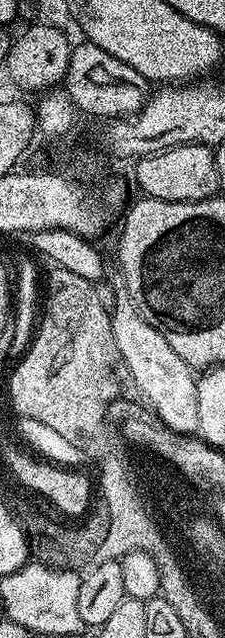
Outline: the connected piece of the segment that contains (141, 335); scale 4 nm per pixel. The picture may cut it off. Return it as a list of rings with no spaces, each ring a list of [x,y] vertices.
[[[119,292],[115,298],[115,306],[110,307],[111,327],[117,340],[117,352],[121,352],[123,363],[132,373],[135,390],[143,393],[142,401],[150,410],[160,417],[173,430],[183,434],[195,434],[197,428],[197,374],[153,328],[139,315],[137,308],[131,303],[131,298],[125,292]]]

